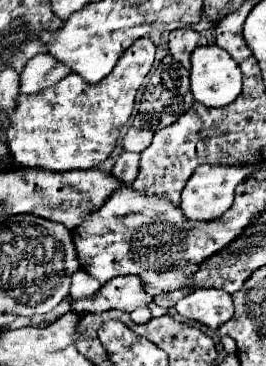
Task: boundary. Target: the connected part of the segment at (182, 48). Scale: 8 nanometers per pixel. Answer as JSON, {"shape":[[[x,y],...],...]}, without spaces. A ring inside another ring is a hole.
{"shape":[[[174,29],[170,31],[170,39],[168,39],[168,47],[170,47],[170,53],[186,67],[190,69],[190,53],[194,51],[194,47],[198,45],[206,45],[206,37],[200,33],[200,31],[194,31],[194,29]]]}

